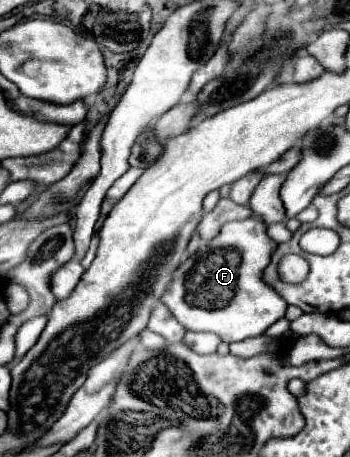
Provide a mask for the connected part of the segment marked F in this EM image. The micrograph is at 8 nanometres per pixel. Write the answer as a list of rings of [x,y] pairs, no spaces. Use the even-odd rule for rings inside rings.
[[[256,216],[224,224],[216,238],[204,242],[204,246],[198,250],[196,256],[188,256],[176,268],[176,274],[168,290],[162,294],[160,304],[164,302],[164,306],[174,314],[174,318],[188,332],[212,332],[220,336],[222,342],[228,342],[228,344],[264,334],[268,326],[284,318],[288,308],[284,298],[270,284],[264,282],[264,268],[270,264],[270,256],[278,248],[278,244],[266,234],[266,228],[268,226],[260,222],[260,218]]]

